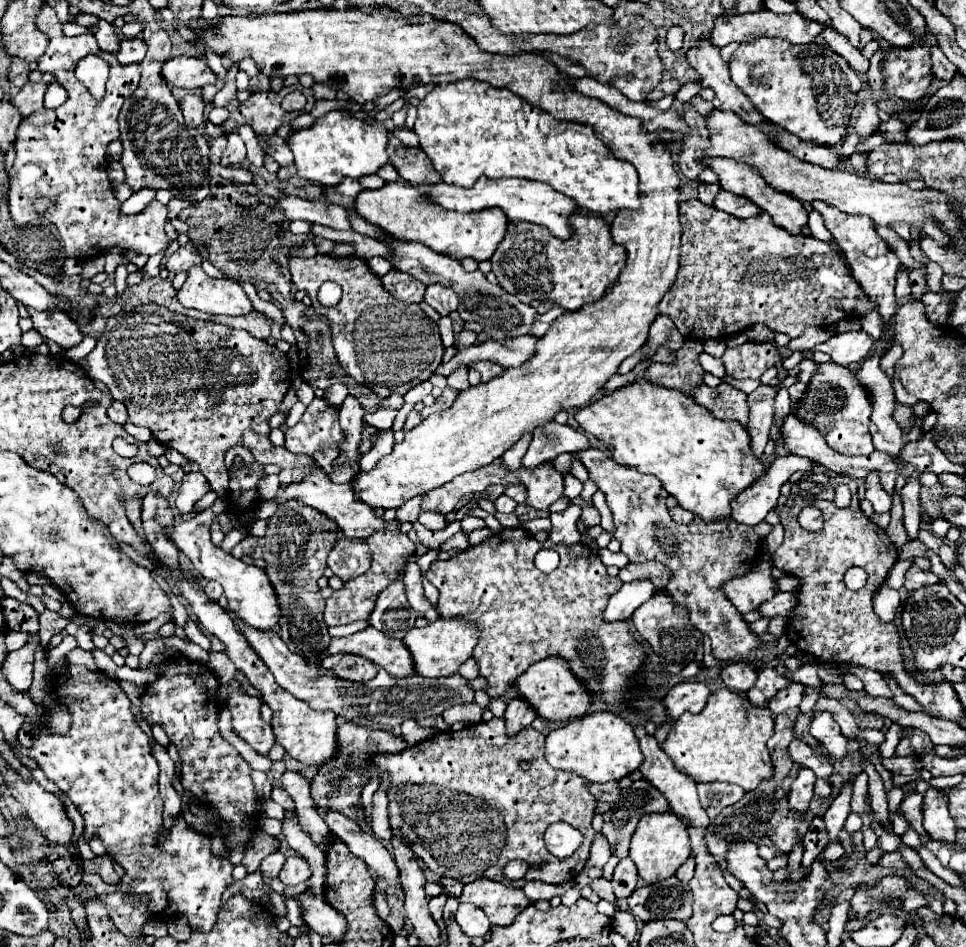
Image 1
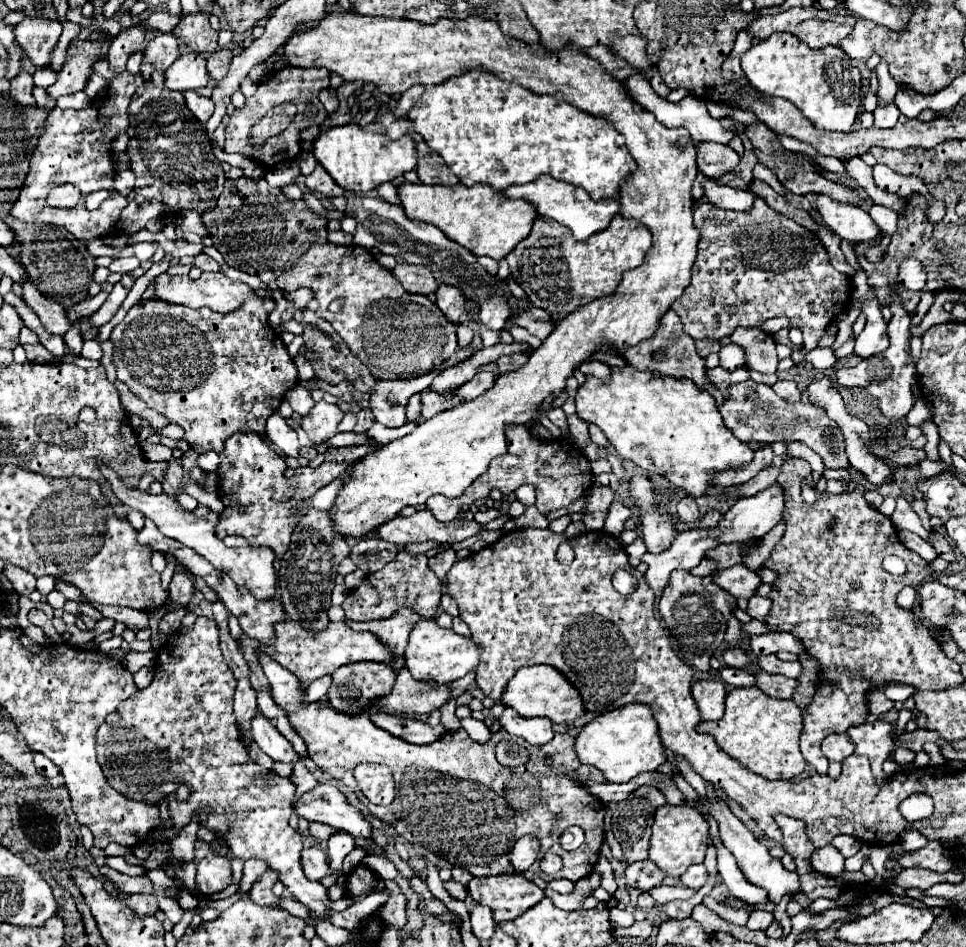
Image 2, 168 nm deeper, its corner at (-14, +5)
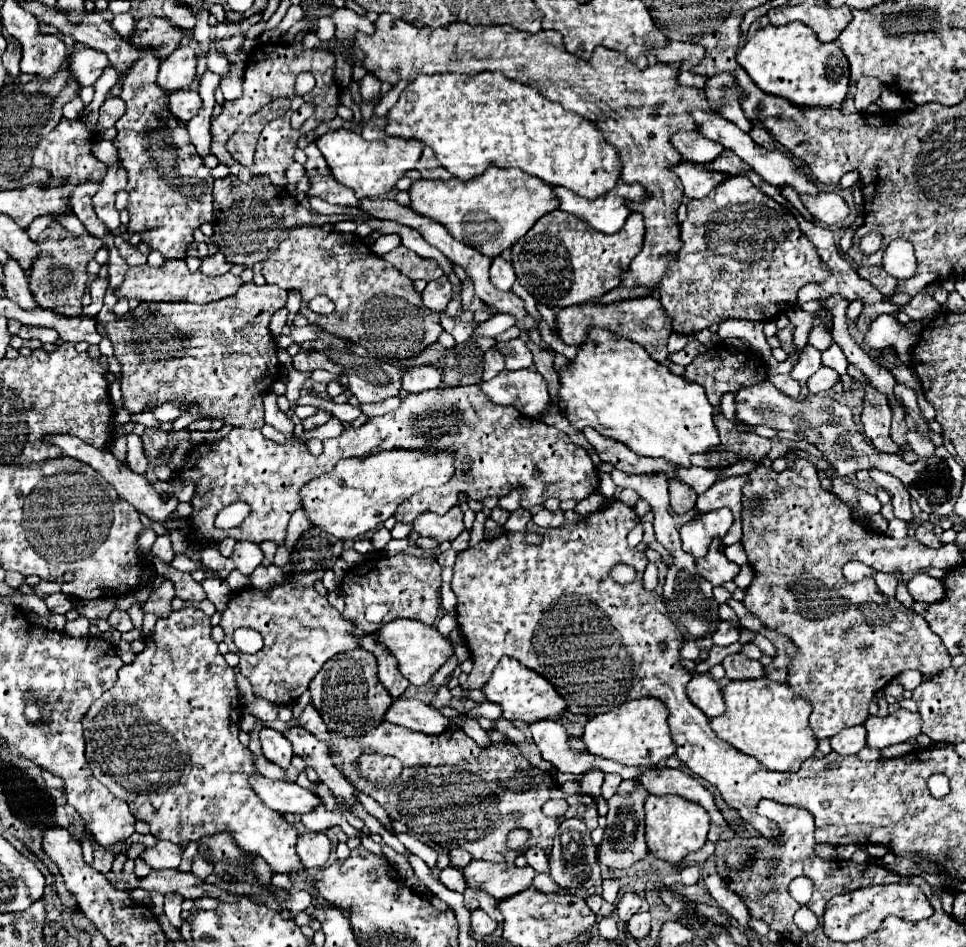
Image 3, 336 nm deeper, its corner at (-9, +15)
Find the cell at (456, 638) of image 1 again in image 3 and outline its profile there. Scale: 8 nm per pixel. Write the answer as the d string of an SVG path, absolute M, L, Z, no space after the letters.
M406 618L392 620L380 628L376 640L396 658L400 674L412 686L424 686L434 676L434 672L454 654L452 642L448 638L444 638L436 628L426 626L418 620L406 620Z

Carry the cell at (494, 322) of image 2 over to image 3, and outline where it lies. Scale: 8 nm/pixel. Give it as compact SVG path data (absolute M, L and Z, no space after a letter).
M502 256L492 258L492 266L490 266L490 282L492 282L498 290L510 290L510 286L516 282L512 264L510 264L508 260L504 260Z

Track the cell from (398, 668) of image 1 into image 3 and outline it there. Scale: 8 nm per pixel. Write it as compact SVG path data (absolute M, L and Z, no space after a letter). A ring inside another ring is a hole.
M246 584L242 590L234 592L228 608L222 612L220 626L226 634L224 642L240 656L238 668L252 684L254 696L278 706L294 704L308 690L308 684L316 672L334 654L358 648L358 638L352 634L354 624L342 620L342 614L332 608L328 600L312 586L304 588L280 584L264 594L262 590L250 588L250 584ZM240 626L254 628L262 634L264 648L260 652L244 654L236 648L232 634Z

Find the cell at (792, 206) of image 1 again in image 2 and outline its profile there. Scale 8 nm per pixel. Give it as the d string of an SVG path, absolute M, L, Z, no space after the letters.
M717 142L697 144L697 168L709 178L719 178L727 172L733 172L741 162L741 156L729 146Z

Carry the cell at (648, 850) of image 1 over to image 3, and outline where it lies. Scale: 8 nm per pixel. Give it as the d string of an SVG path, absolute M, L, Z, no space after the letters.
M650 794L646 798L646 842L656 858L678 864L684 856L704 846L708 828L710 828L710 816L700 804L688 802L682 796L674 796L674 794L666 794L666 796Z

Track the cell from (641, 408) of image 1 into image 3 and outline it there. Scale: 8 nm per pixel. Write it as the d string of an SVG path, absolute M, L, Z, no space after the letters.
M592 328L580 344L576 358L558 370L558 376L560 408L574 430L594 428L600 436L622 442L640 456L666 458L668 462L684 468L690 466L692 454L704 454L720 444L714 426L714 408L708 402L704 388L686 382L682 376L674 376L666 366L652 360L642 346L614 336L610 330Z

